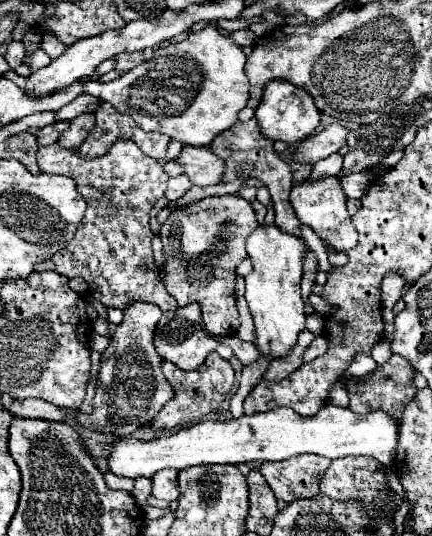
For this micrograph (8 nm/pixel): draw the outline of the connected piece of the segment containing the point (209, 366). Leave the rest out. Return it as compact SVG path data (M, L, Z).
M216 351L212 355L208 355L206 361L194 371L182 371L168 361L164 361L162 371L174 389L174 397L164 405L160 415L156 415L156 421L152 421L152 425L150 425L152 429L174 429L174 427L186 427L186 425L200 421L204 415L218 409L218 405L224 401L226 393L234 385L232 365L226 359L222 359Z

